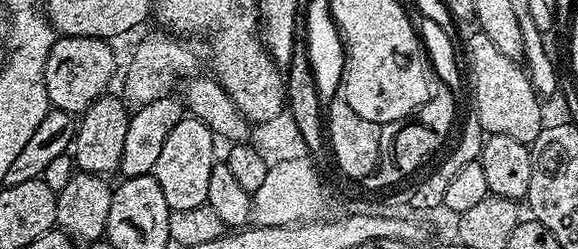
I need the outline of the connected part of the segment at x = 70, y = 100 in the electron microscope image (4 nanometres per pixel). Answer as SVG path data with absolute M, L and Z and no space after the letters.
M60 36L50 50L44 67L49 105L58 111L83 114L100 96L109 91L108 83L116 72L113 45L96 36Z

